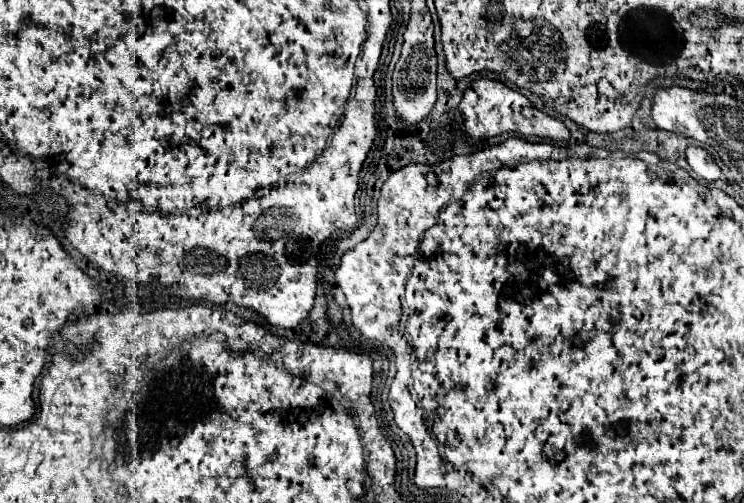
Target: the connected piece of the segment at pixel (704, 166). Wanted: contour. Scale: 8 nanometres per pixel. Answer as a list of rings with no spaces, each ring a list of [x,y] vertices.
[[[688,146],[686,148],[686,160],[690,164],[690,168],[704,180],[708,182],[714,182],[722,176],[720,172],[720,166],[714,162],[714,158],[704,150],[704,148],[698,148],[698,146]]]

